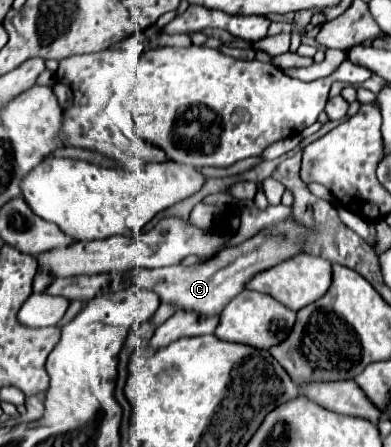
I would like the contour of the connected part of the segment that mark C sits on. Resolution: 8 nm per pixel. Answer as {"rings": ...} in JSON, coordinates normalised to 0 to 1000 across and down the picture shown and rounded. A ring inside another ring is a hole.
{"rings":[[[734,492],[703,506],[698,519],[673,515],[662,523],[652,523],[647,532],[616,541],[611,550],[596,555],[575,555],[560,568],[550,568],[550,577],[529,582],[524,591],[499,591],[499,595],[422,595],[422,600],[391,600],[391,604],[355,604],[350,613],[350,640],[355,644],[376,644],[391,649],[412,662],[412,676],[437,676],[453,689],[468,694],[499,694],[519,707],[545,707],[560,702],[570,694],[570,685],[581,685],[581,676],[591,676],[591,667],[601,667],[616,649],[627,649],[627,635],[657,613],[673,609],[714,586],[724,586],[729,577],[744,577],[749,568],[770,564],[770,528],[780,523],[775,506]]]}

